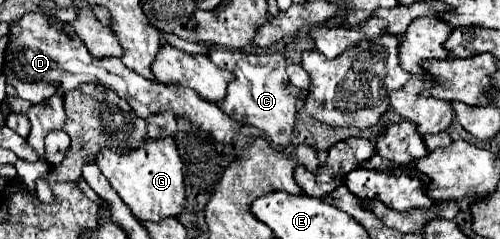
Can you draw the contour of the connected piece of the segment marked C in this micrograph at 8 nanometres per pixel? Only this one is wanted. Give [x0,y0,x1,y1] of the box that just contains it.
[208,49,302,145]

